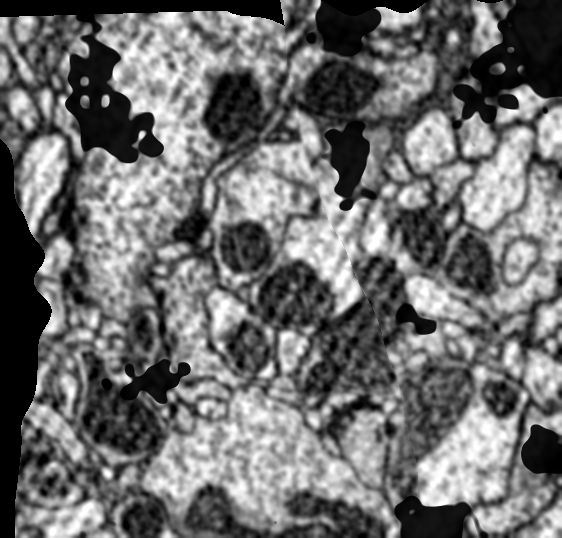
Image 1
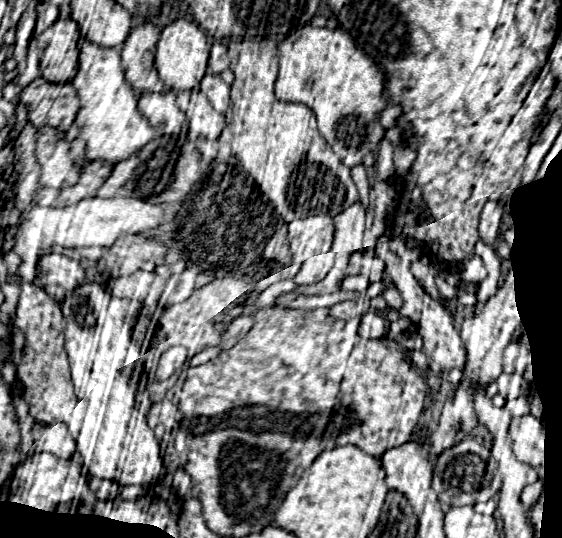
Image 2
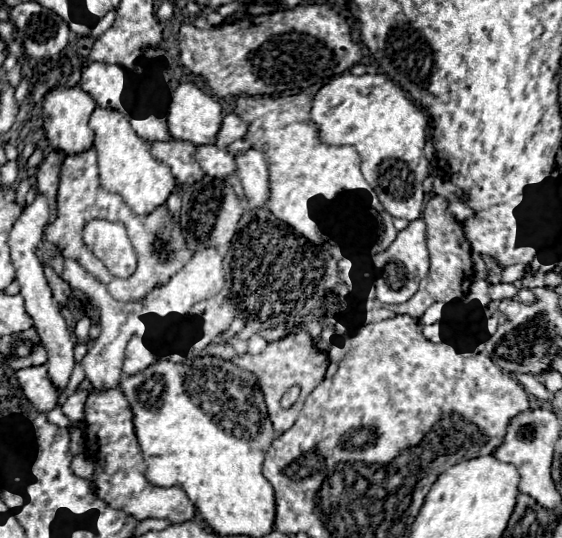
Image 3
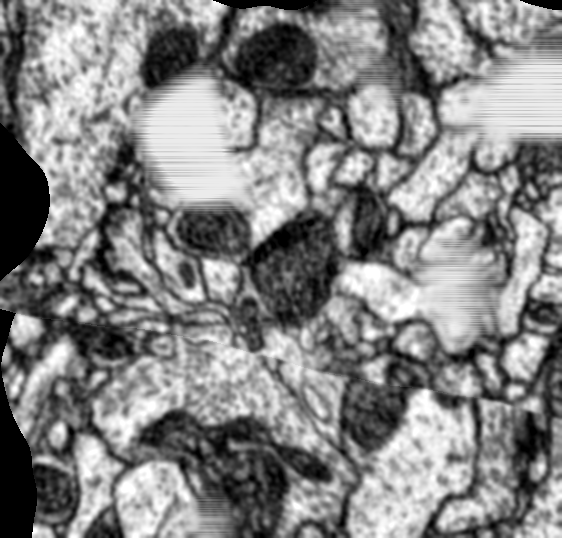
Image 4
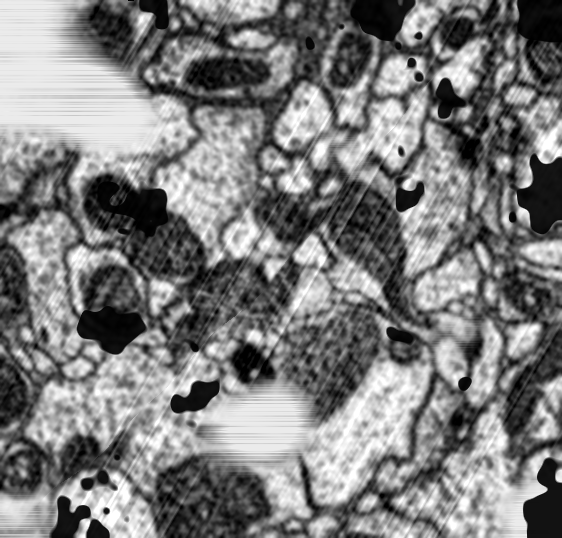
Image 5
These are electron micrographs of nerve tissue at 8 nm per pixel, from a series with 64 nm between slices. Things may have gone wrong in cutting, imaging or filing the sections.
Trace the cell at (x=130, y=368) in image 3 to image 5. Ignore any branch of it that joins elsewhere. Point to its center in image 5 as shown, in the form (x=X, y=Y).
(x=461, y=276)

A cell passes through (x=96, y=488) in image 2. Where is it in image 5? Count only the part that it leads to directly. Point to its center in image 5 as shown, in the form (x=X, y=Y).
(x=324, y=525)

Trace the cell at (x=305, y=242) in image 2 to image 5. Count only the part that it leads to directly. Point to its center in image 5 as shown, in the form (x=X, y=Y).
(x=161, y=294)

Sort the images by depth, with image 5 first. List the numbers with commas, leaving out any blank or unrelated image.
5, 1, 3, 4, 2

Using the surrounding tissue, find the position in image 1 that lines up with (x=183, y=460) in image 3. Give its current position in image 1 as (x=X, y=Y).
(x=471, y=479)

